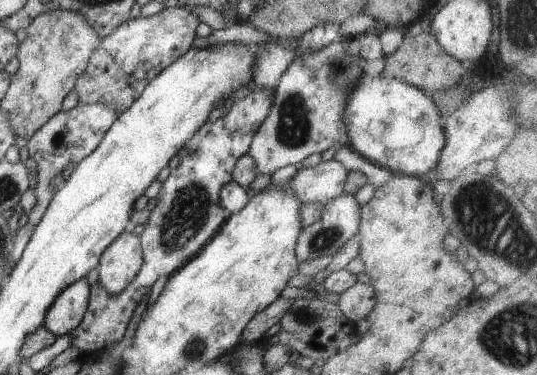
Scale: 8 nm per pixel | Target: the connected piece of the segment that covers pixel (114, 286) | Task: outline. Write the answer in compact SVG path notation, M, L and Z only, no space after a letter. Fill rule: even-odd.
M129 228L102 253L96 267L100 275L98 283L110 295L118 295L130 285L142 265L140 237L130 233Z

